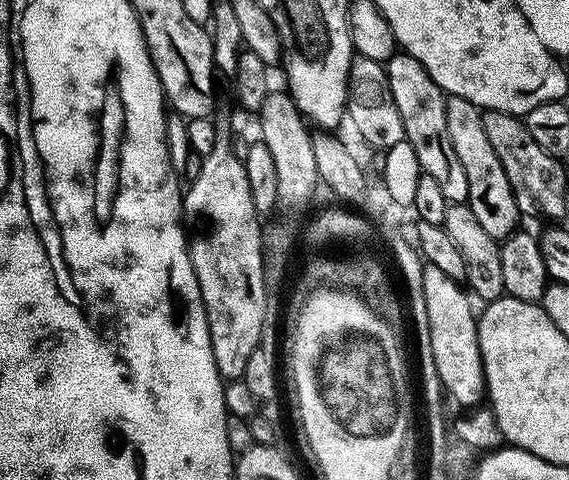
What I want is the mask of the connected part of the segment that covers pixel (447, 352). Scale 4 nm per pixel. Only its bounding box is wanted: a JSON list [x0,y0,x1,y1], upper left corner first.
[423,266,485,406]

